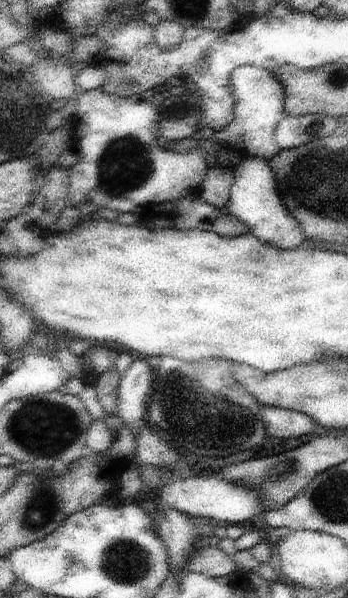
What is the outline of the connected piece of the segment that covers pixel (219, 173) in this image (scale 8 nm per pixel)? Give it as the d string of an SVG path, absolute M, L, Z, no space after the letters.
M210 167L199 190L200 195L216 209L223 209L230 199L235 177L232 168Z

